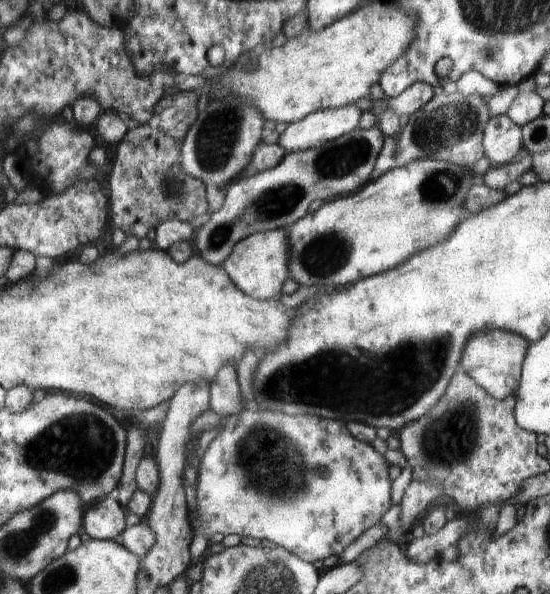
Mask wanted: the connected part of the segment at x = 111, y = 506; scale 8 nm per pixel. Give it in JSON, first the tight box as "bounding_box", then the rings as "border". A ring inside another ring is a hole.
{"bounding_box":[84,497,127,540],"border":[[[106,497],[88,507],[84,531],[94,539],[120,540],[127,531],[126,508],[120,500]]]}

